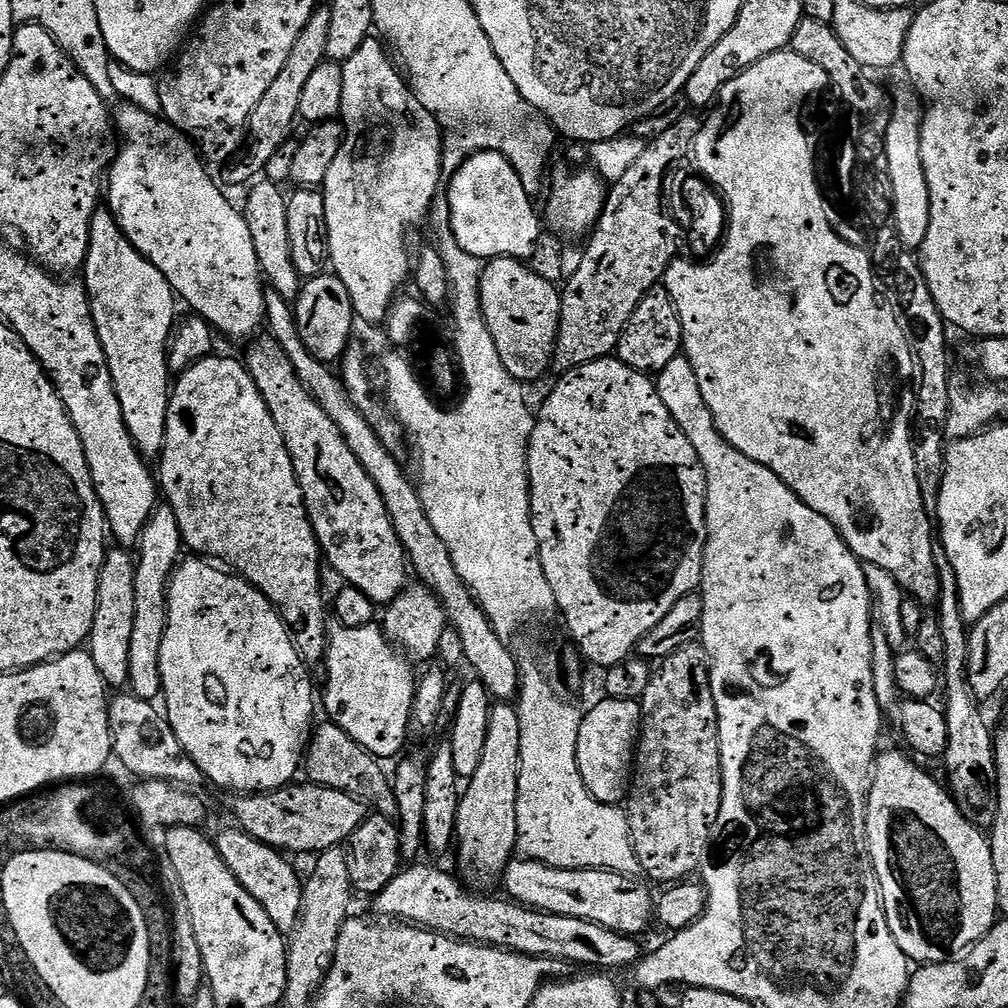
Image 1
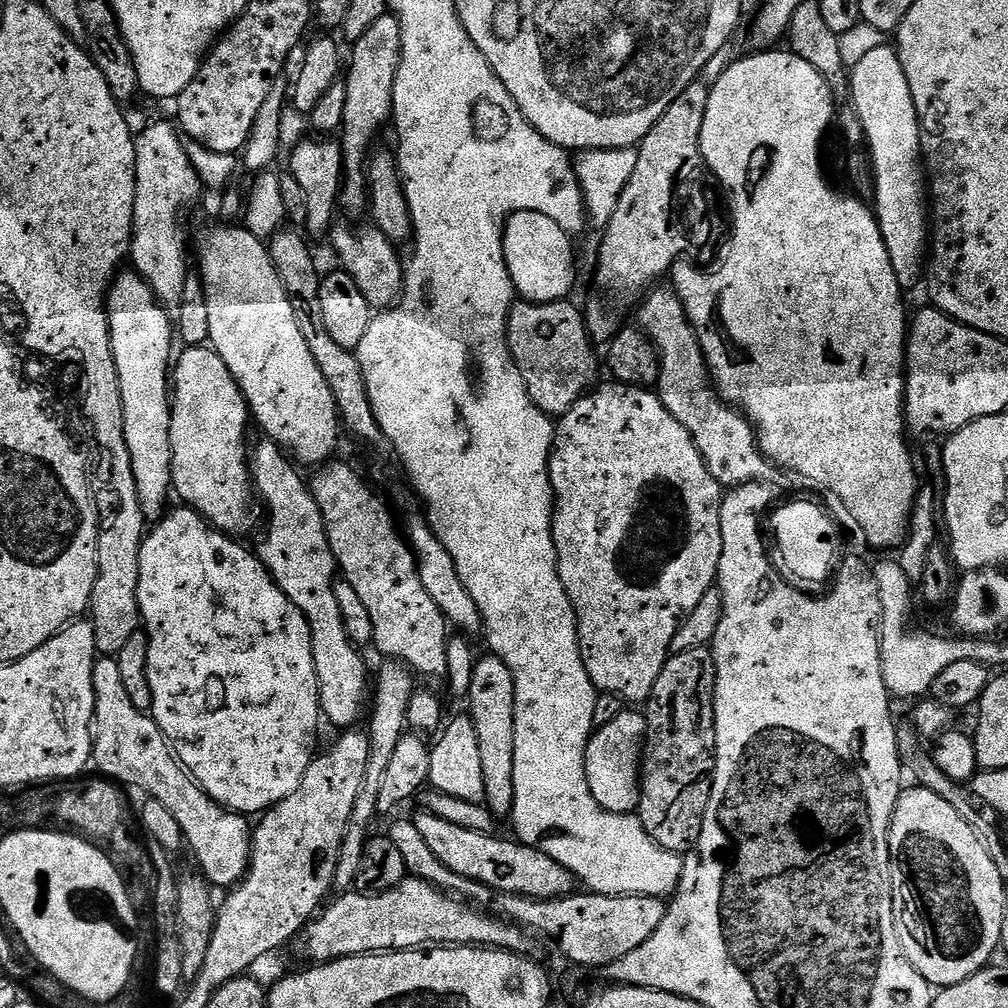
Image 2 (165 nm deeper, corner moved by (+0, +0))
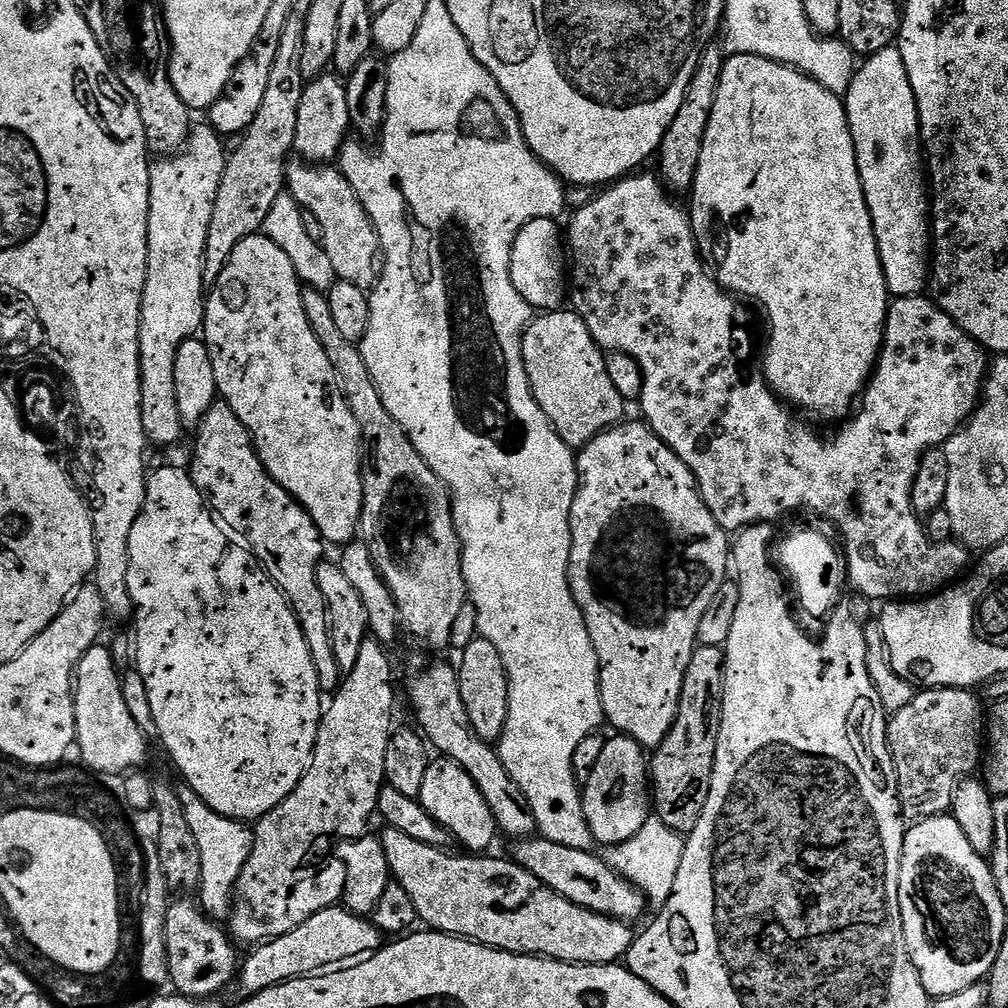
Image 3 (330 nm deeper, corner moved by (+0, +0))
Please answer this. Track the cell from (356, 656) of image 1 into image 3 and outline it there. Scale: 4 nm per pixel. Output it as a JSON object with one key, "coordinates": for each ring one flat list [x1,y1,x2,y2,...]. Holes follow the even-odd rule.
{"coordinates":[[217,398,213,402,200,421,198,431,200,437,196,440,196,453,190,465,194,486,212,509,212,515,229,533,241,532,245,536,243,539,252,557,284,593,302,626,306,646,310,646,310,658,314,658,314,670,318,670,321,693,335,693,342,683,342,673,338,658,334,658,326,602,322,590,318,590,316,571,325,559,326,542,321,538,318,526,314,526,314,518,310,518,306,509,270,478,252,444,252,435,225,400]]}

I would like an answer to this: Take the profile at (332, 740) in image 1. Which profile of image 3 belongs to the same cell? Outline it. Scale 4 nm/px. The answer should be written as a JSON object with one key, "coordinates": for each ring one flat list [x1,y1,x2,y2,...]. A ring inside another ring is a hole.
{"coordinates":[[391,830,381,831,379,838,382,842,382,850,386,850,386,862,392,871,392,880,400,884,402,890,406,890,406,894,410,894,410,902,414,902,417,917,423,923,425,920,428,923,425,925,429,929,445,932,448,936,460,936,464,940,473,940,474,943,487,948,497,948,503,952,513,952,519,956,542,956,545,960,557,960,567,964,614,964,623,961,627,957,634,939,633,925,629,921,615,920,612,916,591,912,582,906,574,906,574,902,562,898,562,894,554,894,554,890,550,890,542,882,538,882,538,878,534,878,534,874,530,874,525,868,520,868,511,859,495,860,492,854,460,854,464,856,455,856,452,850,426,846,426,842,418,842,414,838,410,838,410,834,402,834]]}

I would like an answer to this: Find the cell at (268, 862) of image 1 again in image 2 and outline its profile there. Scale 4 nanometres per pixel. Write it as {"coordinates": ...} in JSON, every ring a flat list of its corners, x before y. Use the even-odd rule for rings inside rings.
{"coordinates":[[115,658,97,659,94,666,94,710,92,760,100,767,99,775,129,789,140,787,145,797,162,802,162,806,174,814,187,851,192,851,195,867,209,885,216,890,235,888,248,873,248,862,252,858,254,828,251,823,248,825,249,817,223,808,192,779,191,772,177,760,172,745,151,715,140,712,134,702,130,702]]}

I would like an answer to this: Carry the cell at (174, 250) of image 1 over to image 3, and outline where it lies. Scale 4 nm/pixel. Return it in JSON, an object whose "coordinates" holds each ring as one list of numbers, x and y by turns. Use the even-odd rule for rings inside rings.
{"coordinates":[[257,234,246,238,238,246,234,246,234,254,230,254,230,262,226,262,226,270,216,283,211,285,206,296,206,307,204,310,204,326,202,329,202,339,208,345,208,353,214,366,214,378,216,379,216,391,219,399,225,400,238,414,240,421,246,426,246,430,252,435,252,444,256,447,256,453,260,456,262,466,286,490,295,500,306,509,310,518,314,518,314,526,318,526,320,536,329,545,340,544,347,546,353,543,358,532,358,521,362,514,364,505,364,491,362,490,362,478,360,477,360,427,350,410,350,406,344,401,343,394,340,393,340,386,336,378,334,366,330,366,330,358,326,358,326,350,318,338,314,338,314,330,310,330,310,322,306,322,306,310,302,310,302,294,304,288,296,273,294,263,290,258,286,258,282,246,274,246,270,238,263,234]]}

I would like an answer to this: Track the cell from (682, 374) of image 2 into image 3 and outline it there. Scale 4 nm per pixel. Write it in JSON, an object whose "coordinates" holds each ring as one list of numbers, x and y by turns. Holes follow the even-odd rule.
{"coordinates":[[629,174,607,185,607,187,601,191,604,192,601,194,601,196,594,197,589,204,582,205,581,208,573,214,572,221,570,221,568,224,568,232,566,228,566,256,570,261,570,302,572,298,572,304,570,304,570,308,571,311,579,314,579,316,582,318,582,322,586,322,586,330,590,330,590,334,594,338,594,342,597,344,597,346,603,348,605,353,621,352,622,354,626,354,632,358,634,362,638,364,642,372,642,378,644,379,642,382,642,394,640,395,640,399,638,401,638,407,644,411,644,416,642,416,643,423,647,424,648,427,652,429,654,434,658,434,658,438,662,438,662,442,666,442,666,446,670,446,670,450,674,450,674,454,678,454,678,458,682,458,682,462,686,462,686,466,690,466,690,470,696,479,696,484,698,487,700,487,702,498,706,502,708,509,710,510,710,514,714,514,714,518,718,522,718,526,722,526,724,531,729,534,736,534,739,533,741,528,746,528,753,524,768,524,769,522,773,522,772,520,782,519,787,512,796,512,800,507,809,508,810,511,817,512,817,514,820,516,825,516,825,518,828,519,838,531,840,531,840,536,842,539,844,539,842,552,846,557,847,583,851,585,851,587,856,587,857,590,860,591,859,595,861,597,867,598,872,602,875,602,875,600,880,600,879,602,900,602,905,598,927,598,949,586,955,585,957,581,959,581,961,577,965,575,966,569,969,567,969,549,959,542,934,542,931,540,931,538,928,536,928,533,924,531,924,525,921,517,918,516,912,508,912,503,910,502,910,490,914,486,914,474,918,474,918,462,922,458,922,454,926,454,926,450,930,450,931,448,938,448,947,445,949,438,955,436,956,433,968,423,972,413,976,411,982,399,982,389,984,387,984,382,990,367,990,360,986,355,985,349,981,348,980,345,977,344,973,336,968,335,963,328,959,328,958,325,955,324,951,318,937,306,935,299,929,298,924,294,919,296,901,296,893,299,888,306,888,320,886,323,884,323,884,344,881,346,880,356,876,360,876,370,873,372,871,380,868,381,868,387,865,388,862,393,862,399,859,401,854,415,851,418,845,419,843,423,837,427,841,428,837,430,836,437,819,436,819,434,816,433,806,421,799,420,799,418,796,417,799,415,797,415,797,413,793,411,793,409,789,407,785,401,781,400,780,397,777,396,771,388,769,388,768,380,764,377,762,348,761,345,760,348,758,345,756,345,756,332,751,328,750,325,748,325,748,323,750,323,752,320,752,316,747,312,746,309,743,308,742,305,740,305,743,303,741,303,741,301,737,299,733,293,729,292,728,289,722,287,721,284,717,282,715,275,710,274,709,269,706,267,705,261,704,264,702,261,700,261,702,256,697,249,696,238,692,235,692,221,689,213,685,211,685,209,683,212,683,210,671,200,673,197,670,195,669,189,665,187,665,185,661,183,661,181,657,179,655,175,653,175,654,177,640,175,641,174]]}

